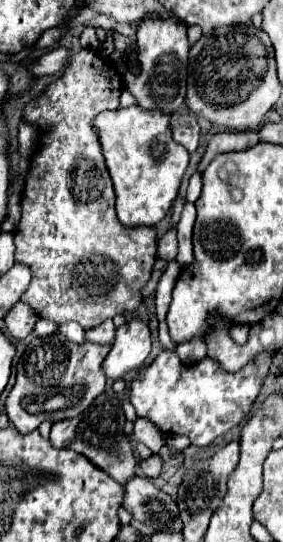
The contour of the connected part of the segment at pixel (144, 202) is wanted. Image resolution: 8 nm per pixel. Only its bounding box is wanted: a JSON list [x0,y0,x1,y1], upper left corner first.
[95,106,189,226]

